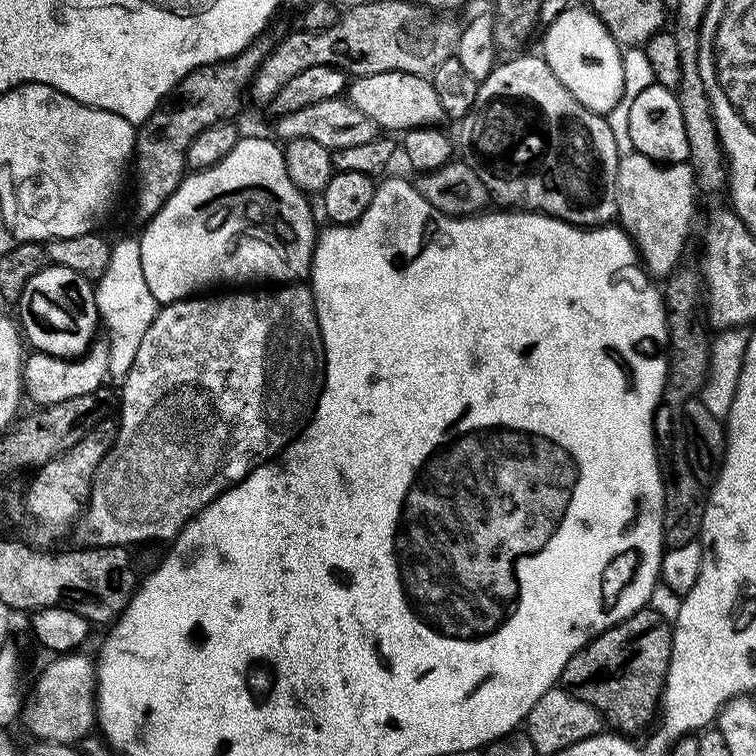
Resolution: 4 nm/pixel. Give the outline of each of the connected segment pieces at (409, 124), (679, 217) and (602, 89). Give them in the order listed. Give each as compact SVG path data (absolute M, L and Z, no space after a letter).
M387 72L386 74L370 74L369 76L355 77L349 83L346 89L347 99L358 110L362 110L362 114L366 114L366 118L370 118L376 123L377 129L386 131L388 134L403 134L409 132L412 128L430 128L440 126L445 123L446 117L442 110L442 102L438 99L438 92L434 90L431 79L427 76L419 76L418 74L402 74L401 72Z
M635 150L629 153L621 155L616 175L618 224L631 236L643 267L653 277L667 278L681 263L684 243L692 232L698 197L696 176L687 162L663 164Z
M591 7L567 8L553 24L544 31L544 61L554 70L554 78L586 106L586 110L610 113L621 99L623 92L623 58L621 45L616 43L610 30L604 25Z

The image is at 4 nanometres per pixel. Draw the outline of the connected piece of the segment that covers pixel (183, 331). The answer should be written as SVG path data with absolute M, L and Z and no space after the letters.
M289 282L267 290L225 292L228 292L225 296L197 294L186 300L175 300L172 304L163 305L157 311L154 322L150 322L150 330L146 330L142 337L138 354L134 357L134 366L130 366L122 381L124 396L122 392L118 400L120 424L116 428L116 439L110 451L98 462L92 475L92 489L88 491L86 517L88 516L88 528L93 532L93 545L119 548L140 544L143 540L175 540L176 535L192 521L192 517L197 516L210 501L221 496L231 485L248 477L252 469L279 457L311 417L316 399L320 397L320 390L324 386L324 343L311 287L304 282Z

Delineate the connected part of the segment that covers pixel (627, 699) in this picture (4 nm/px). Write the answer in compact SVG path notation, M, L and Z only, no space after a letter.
M645 606L621 624L615 624L613 628L607 628L602 634L592 637L586 647L575 652L570 662L566 662L558 684L570 694L574 694L574 698L590 702L590 706L594 706L594 710L598 710L607 723L609 720L616 727L613 729L617 733L636 734L632 732L640 732L644 727L647 729L657 715L671 649L672 628L655 610Z

